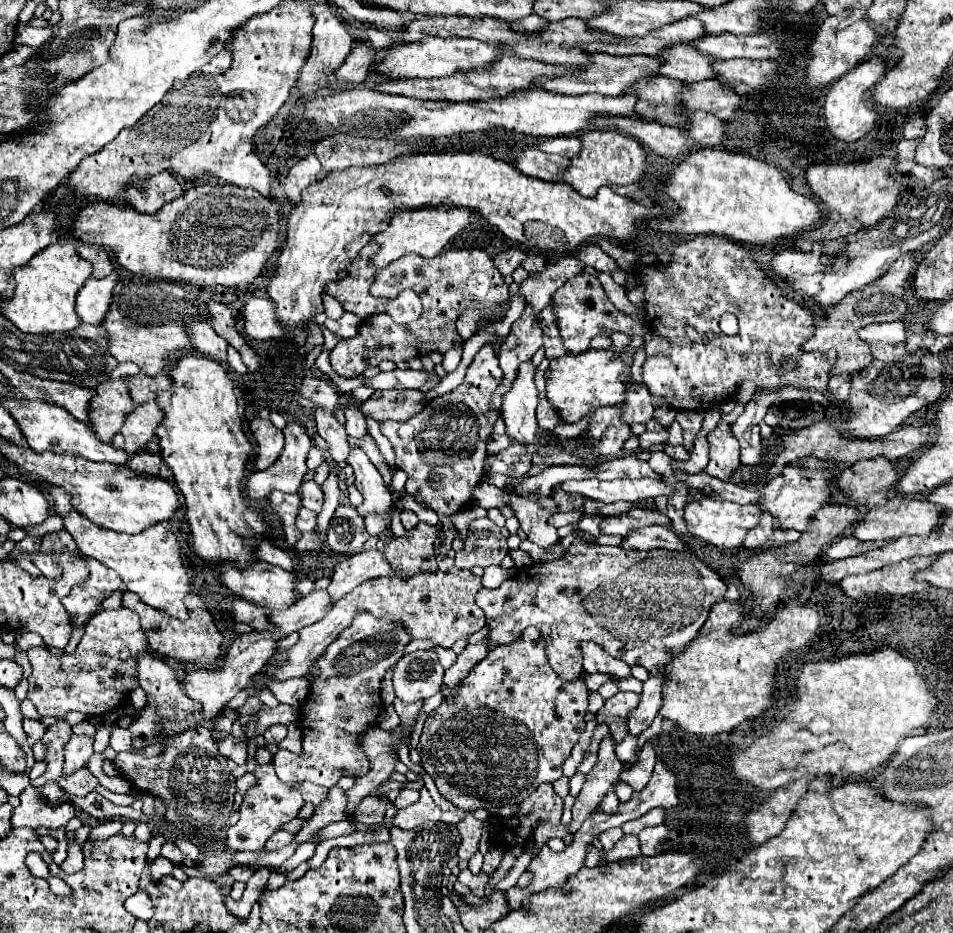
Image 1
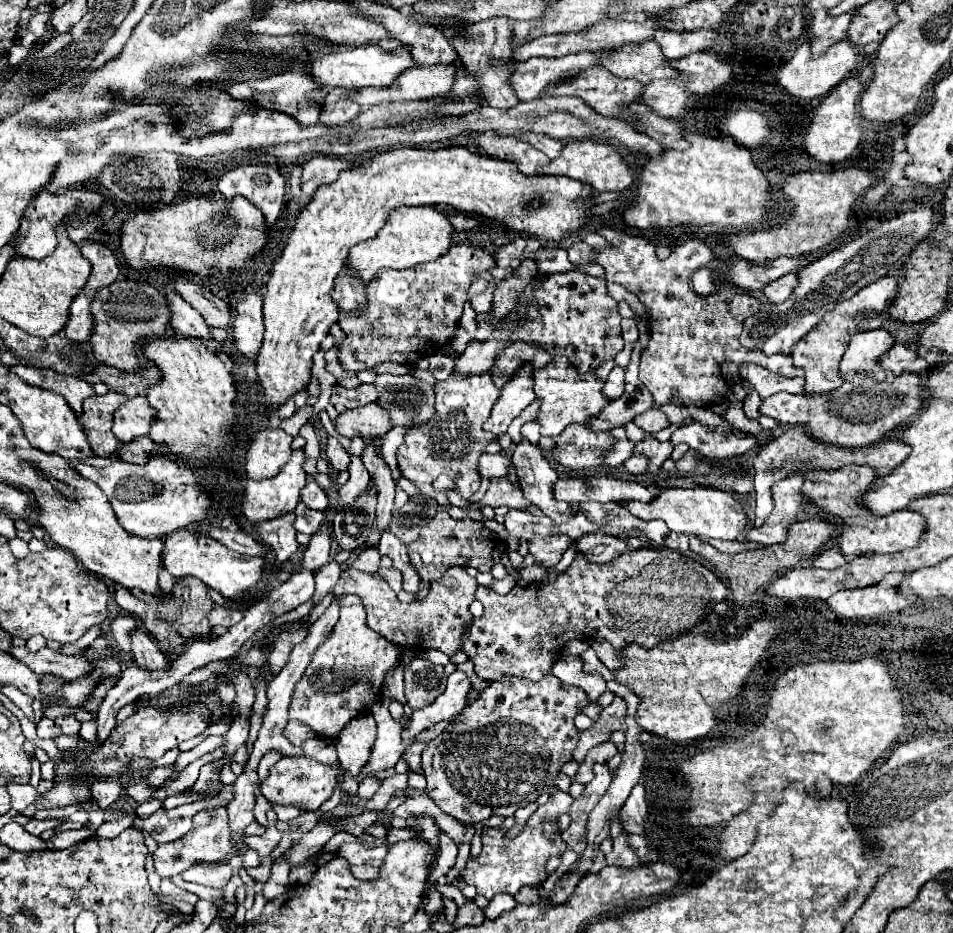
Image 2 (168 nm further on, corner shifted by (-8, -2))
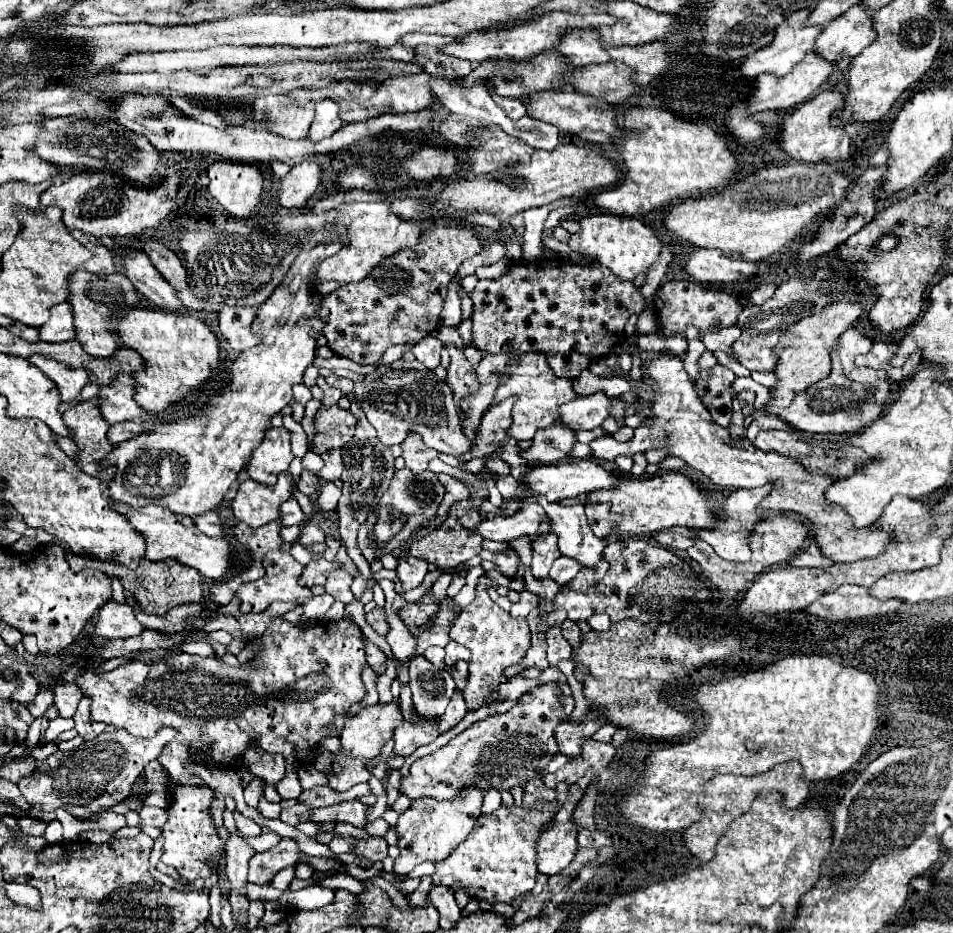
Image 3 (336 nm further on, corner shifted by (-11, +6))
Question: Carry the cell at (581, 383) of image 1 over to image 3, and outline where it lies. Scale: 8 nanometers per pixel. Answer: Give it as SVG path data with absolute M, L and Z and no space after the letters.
M523 353L519 363L509 365L509 379L501 381L493 403L499 403L511 395L519 397L513 405L513 423L509 429L509 435L515 437L517 441L533 439L533 435L539 429L547 429L553 423L557 423L561 417L559 407L563 403L569 403L569 401L579 397L573 389L573 379L555 377L553 369L547 363L547 355L543 355L543 353Z

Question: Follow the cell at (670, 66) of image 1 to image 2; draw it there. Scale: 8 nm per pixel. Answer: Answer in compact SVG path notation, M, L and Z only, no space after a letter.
M654 41L628 43L628 47L620 47L620 51L600 51L600 59L604 59L602 67L612 75L636 79L640 83L652 79L676 79L680 75L680 71L666 65L664 55Z

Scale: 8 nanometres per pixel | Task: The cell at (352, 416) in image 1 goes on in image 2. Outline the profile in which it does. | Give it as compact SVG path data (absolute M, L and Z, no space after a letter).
M376 439L374 445L368 445L362 455L362 461L378 487L376 519L386 519L384 515L392 515L392 509L394 509L394 481L392 481L392 475L390 475L386 461L376 455L378 445L380 445L380 439Z

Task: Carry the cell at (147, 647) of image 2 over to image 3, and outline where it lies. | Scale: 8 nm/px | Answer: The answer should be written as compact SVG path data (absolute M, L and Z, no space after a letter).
M107 603L97 615L95 633L103 639L127 639L137 637L145 631L145 627L137 621L133 609L123 603Z

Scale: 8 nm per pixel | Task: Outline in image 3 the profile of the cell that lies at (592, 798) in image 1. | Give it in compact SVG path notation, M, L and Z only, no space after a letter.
M589 769L579 779L577 785L571 785L565 805L555 815L553 829L547 829L543 833L543 839L539 839L537 867L541 873L545 873L545 875L561 873L575 859L575 855L579 851L579 843L577 843L579 825L573 821L573 811L577 809L579 801L583 799L591 779L593 779L593 771Z

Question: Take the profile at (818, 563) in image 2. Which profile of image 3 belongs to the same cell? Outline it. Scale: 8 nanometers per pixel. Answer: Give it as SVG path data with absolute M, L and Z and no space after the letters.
M809 543L805 549L801 549L795 555L791 565L795 565L795 567L831 567L833 559L825 557L815 543Z

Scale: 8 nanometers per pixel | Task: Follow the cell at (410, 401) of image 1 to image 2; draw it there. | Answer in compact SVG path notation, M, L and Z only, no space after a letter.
M368 403L364 407L348 409L334 419L334 427L342 437L382 437L390 429L388 411L378 407L376 403Z

